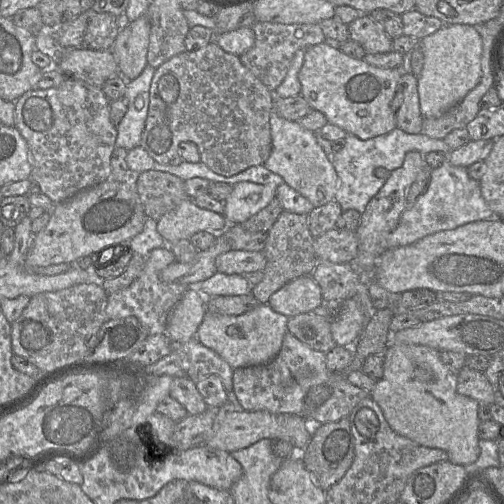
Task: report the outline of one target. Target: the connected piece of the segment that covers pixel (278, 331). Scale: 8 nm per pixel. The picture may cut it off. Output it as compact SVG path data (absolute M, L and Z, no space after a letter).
M261 303L251 311L237 316L207 311L194 338L216 352L232 369L261 365L270 362L279 353L283 338L288 332L288 319L268 304Z

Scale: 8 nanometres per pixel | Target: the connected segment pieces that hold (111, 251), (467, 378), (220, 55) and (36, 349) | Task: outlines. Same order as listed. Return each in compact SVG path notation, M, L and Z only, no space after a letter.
M121 242L118 246L103 248L95 254L92 271L100 278L114 278L122 274L130 262L133 251L128 242Z
M465 366L457 373L457 392L476 400L478 404L487 404L491 406L495 403L494 391L486 375L483 372Z
M212 41L199 50L182 52L165 61L155 69L149 89L148 114L139 146L144 148L150 157L153 155L156 162L170 161L175 165L178 165L183 161L178 151L180 144L183 142L193 142L198 148L200 162L204 163L209 169L219 175L232 176L249 167L263 165L269 158L272 151L272 139L269 123L272 110L274 110L273 92L268 90L256 77L254 77L254 75L241 63L238 56L224 51Z
M83 283L59 291L42 292L30 297L20 317L11 323L12 350L36 365L43 373L57 371L88 357L99 343L102 325L108 320L105 309L107 292L96 283Z

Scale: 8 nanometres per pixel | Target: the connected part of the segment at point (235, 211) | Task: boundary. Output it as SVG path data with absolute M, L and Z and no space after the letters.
M238 182L224 202L223 216L229 224L239 224L266 207L276 195L276 185Z

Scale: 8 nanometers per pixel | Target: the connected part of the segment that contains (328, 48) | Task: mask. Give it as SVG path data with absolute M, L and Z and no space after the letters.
M322 42L306 48L298 72L300 95L312 110L320 111L328 123L361 140L386 134L396 127L391 102L401 79L399 68L378 68L363 59L354 59L341 52L337 45Z

